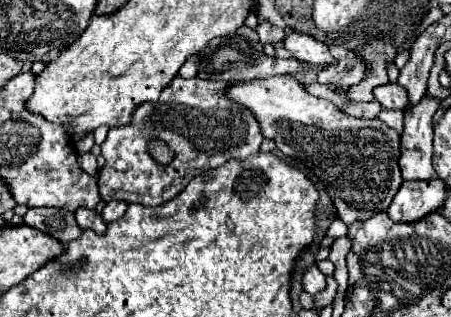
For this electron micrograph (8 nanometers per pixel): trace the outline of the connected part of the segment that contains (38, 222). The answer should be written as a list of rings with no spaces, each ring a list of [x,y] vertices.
[[[29,209],[23,217],[23,223],[55,237],[63,245],[81,235],[79,225],[75,223],[75,215],[63,209]]]

